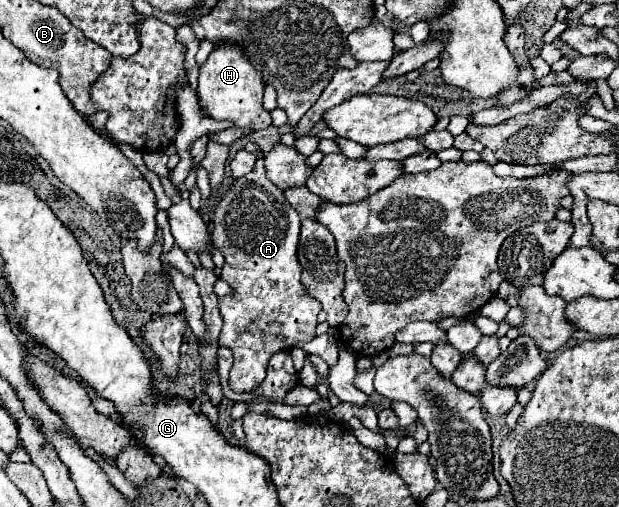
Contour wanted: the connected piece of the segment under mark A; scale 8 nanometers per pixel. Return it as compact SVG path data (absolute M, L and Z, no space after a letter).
M263 158L257 160L253 172L237 178L233 188L223 196L215 208L213 216L213 244L225 256L225 266L221 276L235 290L235 296L219 298L219 310L223 316L223 328L219 336L219 346L227 346L233 352L233 368L229 374L229 386L235 392L251 392L265 380L265 370L269 358L279 350L289 350L297 344L309 342L315 336L317 314L321 304L307 294L301 282L301 264L297 260L297 244L301 232L301 218L293 206L285 200L283 192L273 186L265 176Z

